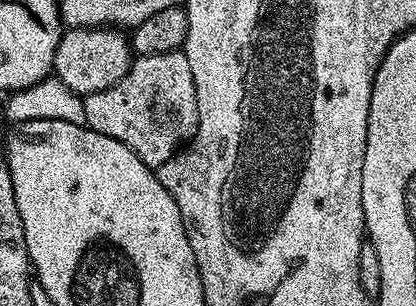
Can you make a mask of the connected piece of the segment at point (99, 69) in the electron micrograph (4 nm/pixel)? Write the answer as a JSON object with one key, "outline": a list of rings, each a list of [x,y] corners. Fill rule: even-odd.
{"outline":[[[114,27],[67,28],[56,47],[56,59],[52,73],[59,81],[63,81],[73,93],[85,95],[104,91],[116,84],[130,70],[131,60],[130,38],[125,32]]]}

